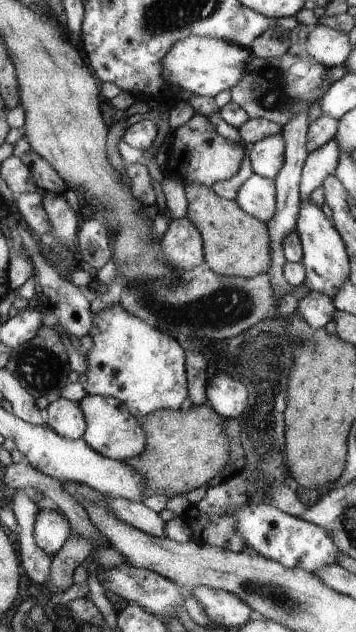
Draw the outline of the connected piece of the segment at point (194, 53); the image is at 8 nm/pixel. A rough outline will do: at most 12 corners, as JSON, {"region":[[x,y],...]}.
{"region":[[188,35],[168,51],[163,76],[214,98],[247,77],[251,48]]}

